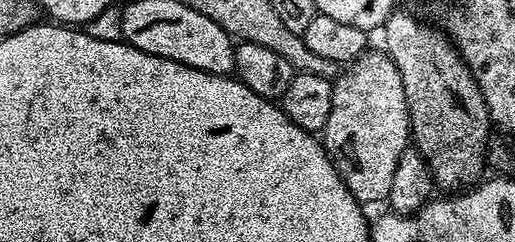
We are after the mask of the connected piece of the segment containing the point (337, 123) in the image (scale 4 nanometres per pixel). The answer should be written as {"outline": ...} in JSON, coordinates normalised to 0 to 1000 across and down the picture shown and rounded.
{"outline":[[[711,207],[645,331],[643,467],[627,545],[627,603],[639,657],[703,847],[746,843],[753,826],[775,649],[798,607],[783,318],[775,318],[763,240],[732,211]]]}

